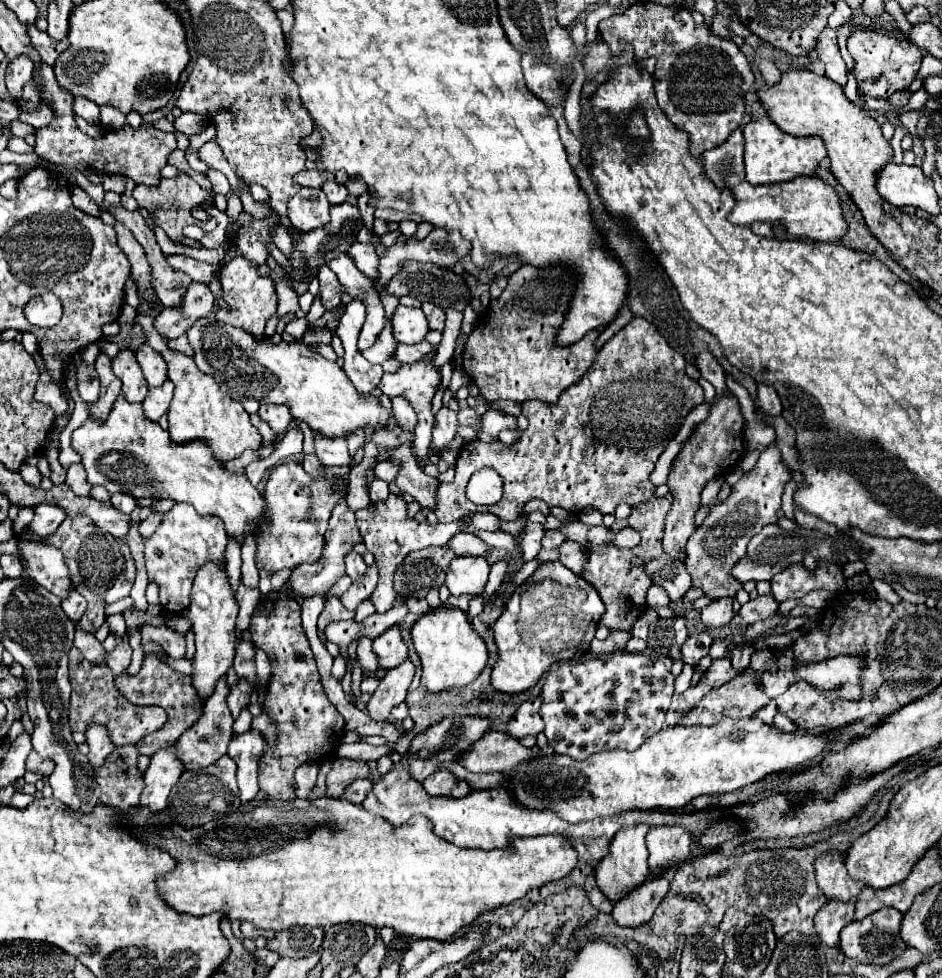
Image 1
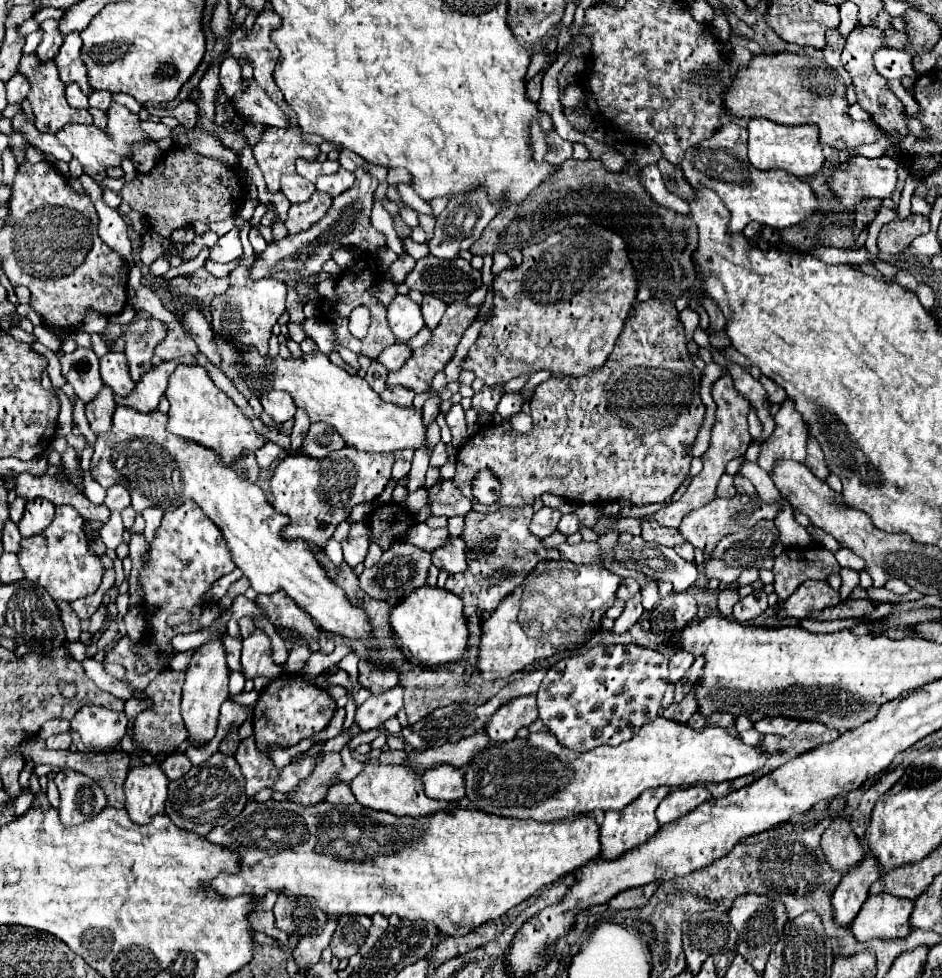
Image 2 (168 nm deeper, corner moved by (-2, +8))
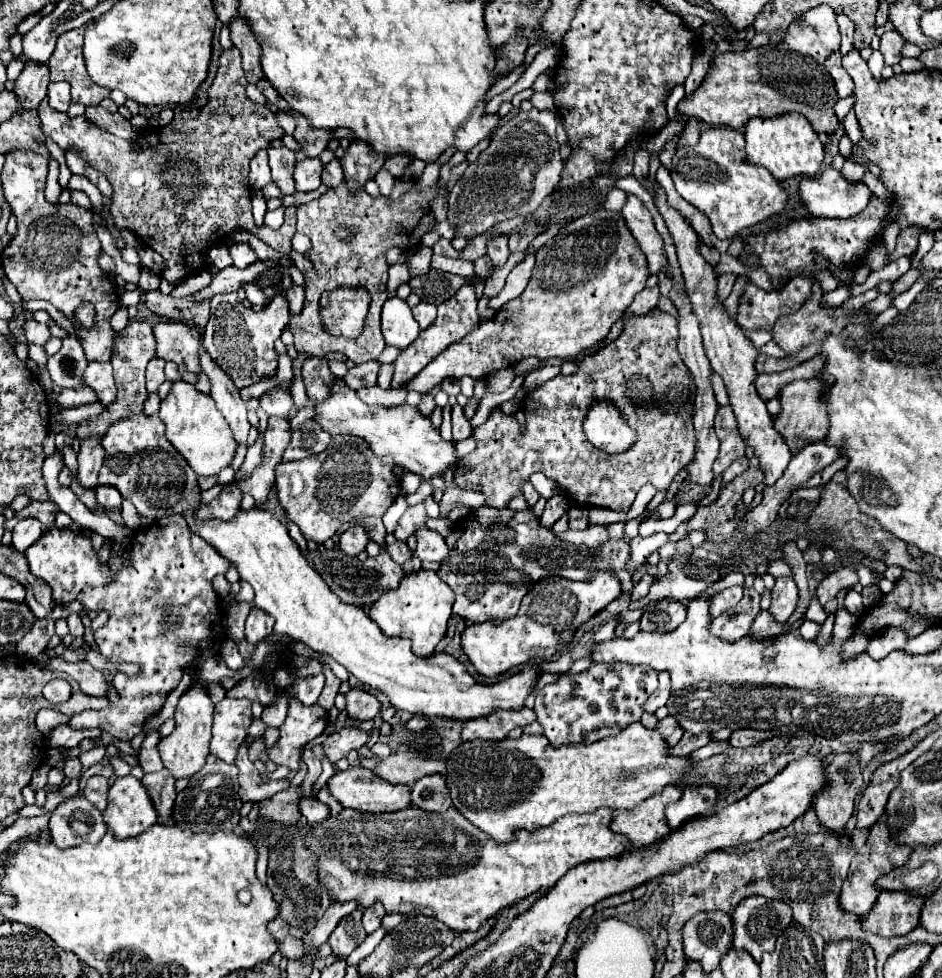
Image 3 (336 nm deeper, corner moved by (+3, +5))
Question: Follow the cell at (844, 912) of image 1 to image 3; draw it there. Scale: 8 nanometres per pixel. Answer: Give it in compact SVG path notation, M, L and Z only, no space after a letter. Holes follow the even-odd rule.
M878 821L870 827L868 839L864 843L864 847L860 847L850 863L850 871L848 877L842 883L842 893L840 893L840 909L844 909L846 913L854 913L858 917L866 917L868 911L872 909L876 897L878 897L878 889L874 889L874 881L880 875L890 873L896 867L902 867L908 861L908 855L912 853L912 849L904 849L900 845L896 845L890 835L888 835L888 825Z

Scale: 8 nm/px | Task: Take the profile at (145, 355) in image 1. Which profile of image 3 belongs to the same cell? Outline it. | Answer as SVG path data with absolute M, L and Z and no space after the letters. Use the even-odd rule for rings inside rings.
M160 321L154 325L154 337L156 337L156 355L164 361L184 363L190 365L190 371L200 373L200 361L198 361L198 341L200 333L198 329L178 323L178 321Z

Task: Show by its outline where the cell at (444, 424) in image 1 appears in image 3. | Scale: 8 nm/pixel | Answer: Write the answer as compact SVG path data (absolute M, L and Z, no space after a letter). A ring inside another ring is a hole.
M460 405L452 407L452 437L454 437L454 441L470 437L470 423L466 421Z

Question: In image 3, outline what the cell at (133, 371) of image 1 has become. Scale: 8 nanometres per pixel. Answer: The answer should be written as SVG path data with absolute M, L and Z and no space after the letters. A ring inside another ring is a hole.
M88 363L88 369L84 371L84 383L96 391L100 403L108 405L116 399L116 385L110 363Z

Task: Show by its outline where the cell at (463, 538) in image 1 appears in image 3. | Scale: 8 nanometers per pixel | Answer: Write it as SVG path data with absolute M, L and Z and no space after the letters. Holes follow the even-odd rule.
M388 533L388 535L386 535L386 549L388 549L390 557L392 557L396 563L400 563L400 565L406 563L406 561L410 561L410 557L412 557L412 551L410 551L408 543L396 539L394 533Z

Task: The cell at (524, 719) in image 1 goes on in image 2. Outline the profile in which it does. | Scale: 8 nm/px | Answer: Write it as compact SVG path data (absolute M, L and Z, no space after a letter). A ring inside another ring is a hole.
M519 696L503 704L485 724L485 732L493 742L513 740L517 730L537 720L535 696Z

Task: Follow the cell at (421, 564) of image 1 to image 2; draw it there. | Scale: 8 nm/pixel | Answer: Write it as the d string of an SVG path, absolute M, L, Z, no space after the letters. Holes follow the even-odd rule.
M393 542L393 546L389 546L389 550L383 550L379 564L375 564L373 568L365 568L359 574L359 588L367 596L377 598L377 600L389 600L389 598L395 598L395 594L405 596L411 590L425 584L429 566L431 566L431 554L429 552L423 552L417 546L411 546L407 542Z

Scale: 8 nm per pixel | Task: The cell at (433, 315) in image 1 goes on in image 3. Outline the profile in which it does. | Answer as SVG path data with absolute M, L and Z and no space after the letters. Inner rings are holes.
M420 303L420 305L416 305L416 307L412 309L412 313L414 313L414 319L418 321L418 325L420 325L422 331L428 329L428 327L432 325L432 321L436 319L436 307L430 305L430 303Z

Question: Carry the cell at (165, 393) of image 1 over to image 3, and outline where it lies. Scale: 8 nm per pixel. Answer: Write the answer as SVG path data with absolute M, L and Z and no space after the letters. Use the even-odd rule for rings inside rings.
M154 357L146 367L146 389L148 393L156 393L156 389L166 381L164 377L164 361Z

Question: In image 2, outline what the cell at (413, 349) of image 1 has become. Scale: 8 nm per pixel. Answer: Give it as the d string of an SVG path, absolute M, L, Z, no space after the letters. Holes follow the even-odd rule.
M395 342L393 346L385 348L381 354L379 354L379 362L387 368L387 370L397 370L407 358L409 358L411 350L403 344L403 342Z

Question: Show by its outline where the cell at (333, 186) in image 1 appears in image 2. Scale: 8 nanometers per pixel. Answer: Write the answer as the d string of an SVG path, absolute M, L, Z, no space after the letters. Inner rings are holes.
M339 168L335 174L329 174L329 176L321 176L317 178L315 186L319 192L327 192L329 196L337 196L345 190L349 190L353 186L353 180L355 180L355 174L345 170L345 168Z

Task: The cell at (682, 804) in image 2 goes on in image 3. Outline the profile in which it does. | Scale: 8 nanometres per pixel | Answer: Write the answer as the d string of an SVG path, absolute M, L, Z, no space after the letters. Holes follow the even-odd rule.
M690 785L682 791L680 801L666 805L666 821L670 825L670 829L676 829L678 825L682 825L686 819L696 817L706 813L716 801L716 791L714 787L708 785Z

